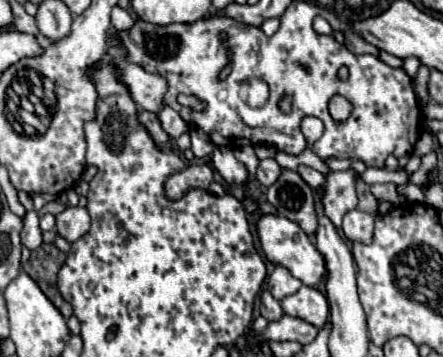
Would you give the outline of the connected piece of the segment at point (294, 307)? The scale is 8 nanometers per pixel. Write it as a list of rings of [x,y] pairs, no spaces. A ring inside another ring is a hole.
[[[302,285],[298,293],[282,299],[282,309],[286,315],[308,321],[318,329],[328,321],[328,301],[316,287]]]

